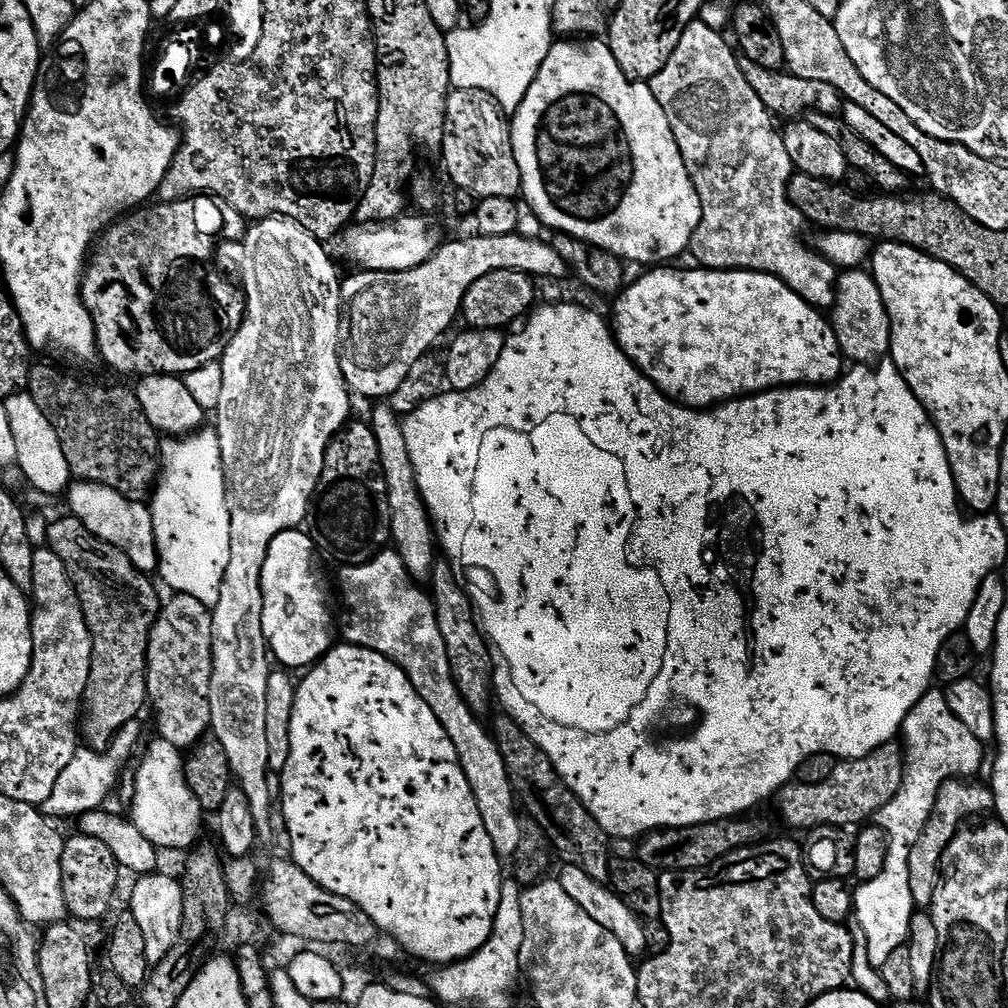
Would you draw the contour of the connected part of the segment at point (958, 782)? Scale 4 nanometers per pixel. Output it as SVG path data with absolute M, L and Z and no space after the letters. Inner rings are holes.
M957 778L948 780L938 790L932 817L926 822L922 834L918 834L918 842L910 853L910 894L914 898L916 908L927 909L934 898L936 884L940 880L940 863L944 857L946 846L965 827L966 822L973 818L984 818L996 807L996 799L987 783L977 782L972 778ZM971 816L976 816L972 817ZM969 819L969 820L968 820Z

